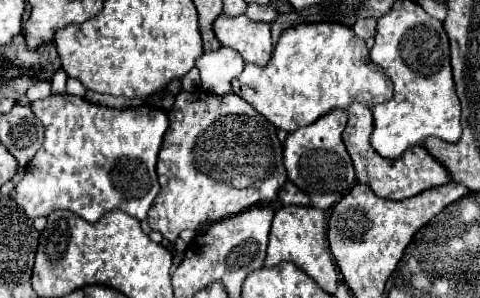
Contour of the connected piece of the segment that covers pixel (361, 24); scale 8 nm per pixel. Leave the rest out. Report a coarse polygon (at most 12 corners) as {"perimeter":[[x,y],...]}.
{"perimeter":[[359,19],[353,31],[361,39],[375,35],[375,19]]}

